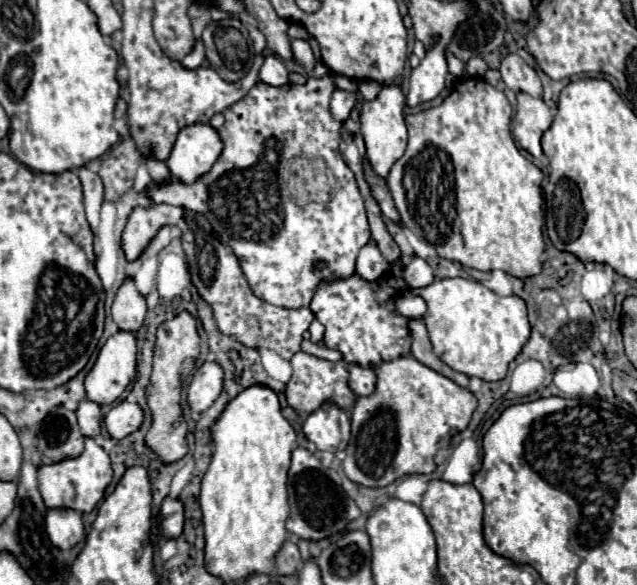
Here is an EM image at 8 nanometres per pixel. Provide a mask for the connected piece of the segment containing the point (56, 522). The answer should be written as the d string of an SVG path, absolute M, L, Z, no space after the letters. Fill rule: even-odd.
M65 507L47 511L45 529L47 529L51 543L59 549L71 549L85 535L81 513L73 509L65 509Z

